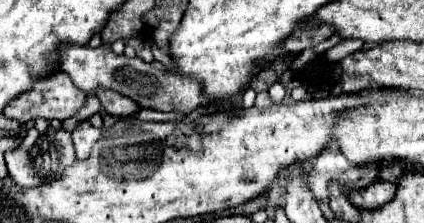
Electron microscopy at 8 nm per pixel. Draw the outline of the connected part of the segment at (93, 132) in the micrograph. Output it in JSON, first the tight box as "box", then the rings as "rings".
{"box":[71,120,101,160],"rings":[[[89,120],[81,122],[81,124],[73,130],[71,138],[73,138],[75,152],[77,152],[77,158],[79,158],[79,160],[85,160],[85,158],[89,156],[93,144],[99,140],[99,136],[101,136],[101,130],[95,128],[95,126],[91,126]]]}

